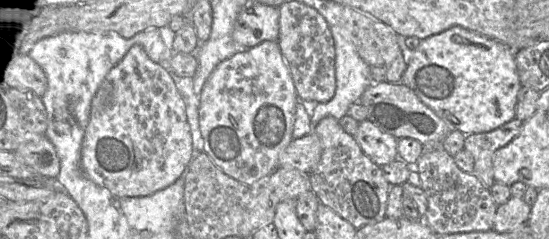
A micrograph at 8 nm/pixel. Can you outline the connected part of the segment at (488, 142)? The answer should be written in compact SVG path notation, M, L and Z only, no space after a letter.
M515 118L492 131L466 135L464 150L473 156L472 174L487 189L490 189L495 183L493 174L495 151L511 142L520 133L523 124L523 121Z

